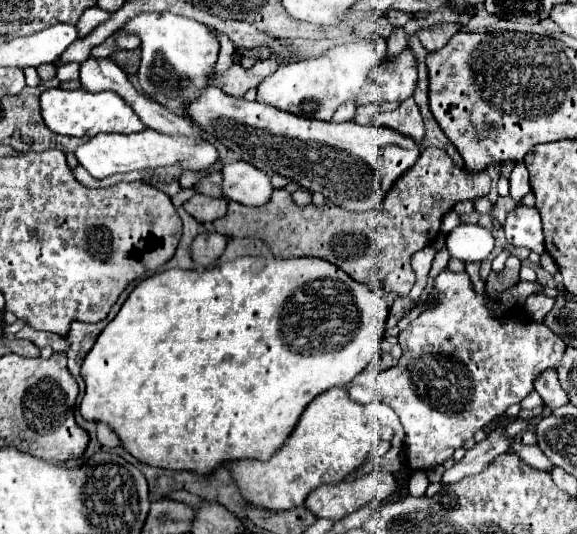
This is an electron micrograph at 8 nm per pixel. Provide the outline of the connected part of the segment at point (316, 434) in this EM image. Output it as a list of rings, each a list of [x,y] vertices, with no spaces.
[[[332,388],[316,396],[302,412],[284,446],[266,462],[234,460],[230,474],[244,500],[250,504],[284,510],[304,504],[306,496],[320,484],[336,484],[356,470],[368,456],[374,440],[364,420],[364,406],[348,398],[346,388]]]

